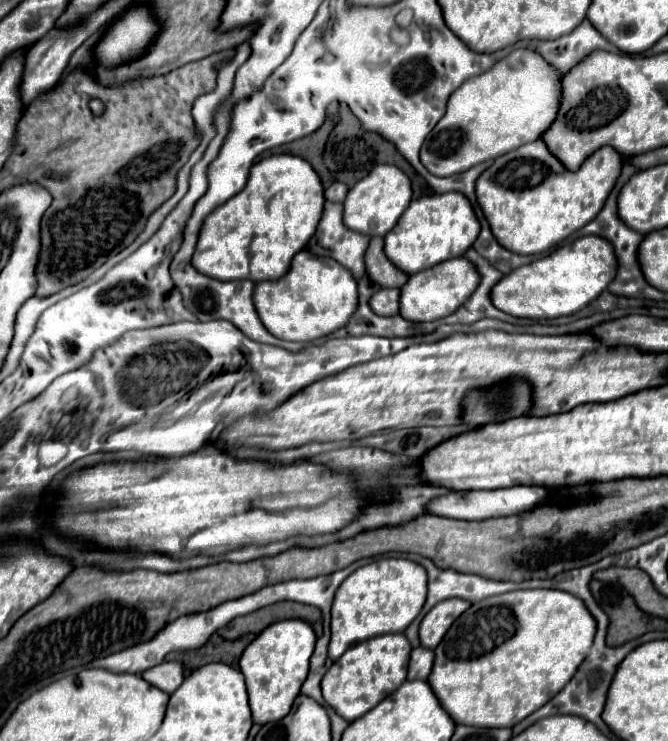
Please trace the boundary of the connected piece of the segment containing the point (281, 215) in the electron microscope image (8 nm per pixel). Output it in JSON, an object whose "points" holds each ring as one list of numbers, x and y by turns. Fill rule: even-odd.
{"points":[[280,154,256,162,246,188,206,218,192,256,194,268,216,280,280,280,288,274,292,258,314,236,324,202,320,176,304,158]]}

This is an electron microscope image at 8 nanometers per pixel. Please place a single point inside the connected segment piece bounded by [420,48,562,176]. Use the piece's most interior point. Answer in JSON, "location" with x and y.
{"location":[516,101]}

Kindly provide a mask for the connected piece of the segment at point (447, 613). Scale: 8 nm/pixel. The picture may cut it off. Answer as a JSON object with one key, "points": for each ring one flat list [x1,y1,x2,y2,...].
{"points":[[452,598,452,600,444,600,440,604,436,604,422,620,420,624,420,642,424,648,436,648,444,634,450,630,450,626,454,624,454,620,466,612,470,604,460,600,460,598]]}

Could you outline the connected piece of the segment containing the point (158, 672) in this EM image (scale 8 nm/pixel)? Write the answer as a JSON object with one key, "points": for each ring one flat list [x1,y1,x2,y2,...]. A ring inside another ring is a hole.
{"points":[[164,662,164,664,158,664,156,668,150,668,148,672,144,672,142,678,146,682,150,682,152,686,160,688,162,692,172,694,184,682,184,668,180,662]]}

